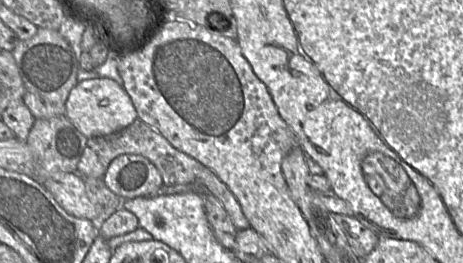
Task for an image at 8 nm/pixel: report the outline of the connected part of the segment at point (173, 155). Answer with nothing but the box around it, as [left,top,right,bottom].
[76,118,250,230]

